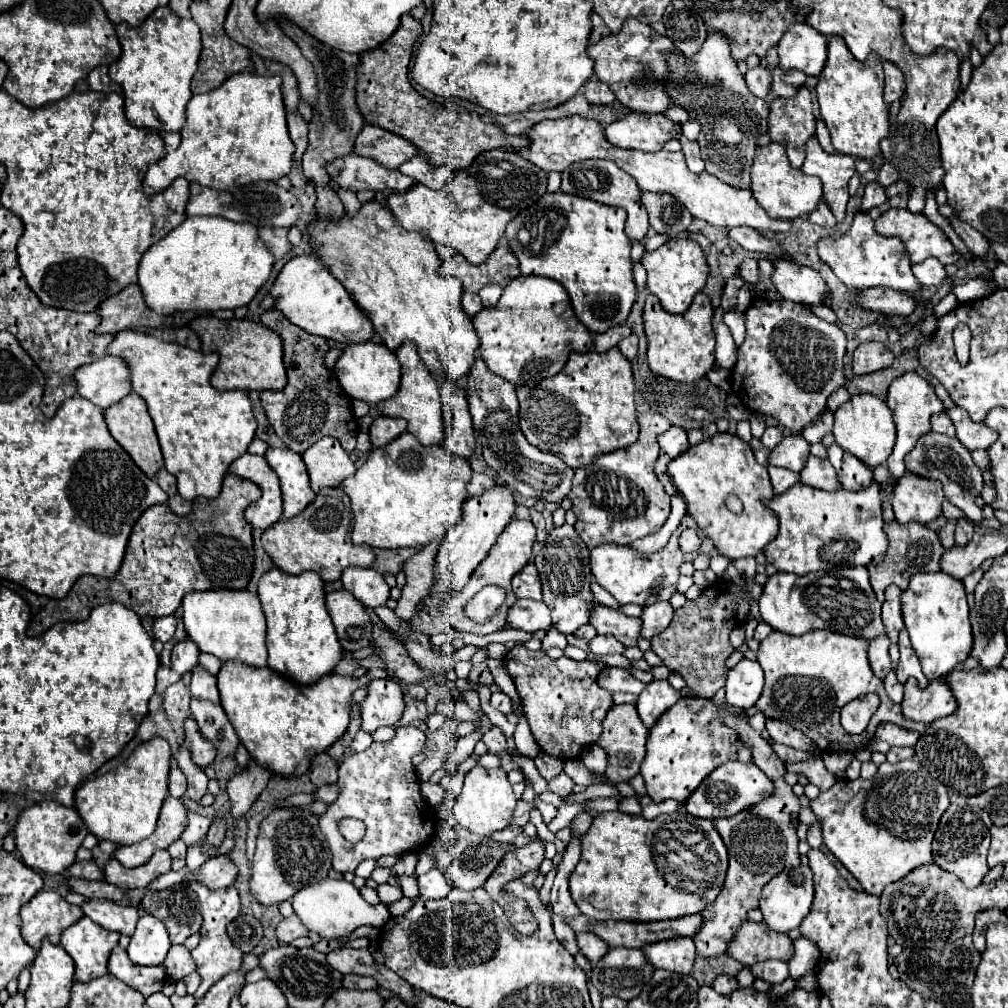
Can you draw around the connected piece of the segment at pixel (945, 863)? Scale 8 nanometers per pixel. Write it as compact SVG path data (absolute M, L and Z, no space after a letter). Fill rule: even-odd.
M950 805L946 809L946 813L942 815L938 831L934 835L934 843L932 843L934 863L946 871L958 875L968 889L978 887L984 881L986 871L988 871L986 855L988 855L988 847L990 847L990 827L992 827L992 821L986 811ZM978 839L982 839L980 845L978 845Z

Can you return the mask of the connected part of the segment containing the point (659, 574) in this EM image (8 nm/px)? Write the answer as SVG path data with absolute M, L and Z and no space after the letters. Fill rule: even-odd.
M686 513L678 525L678 529L672 533L668 545L652 555L646 557L637 557L634 555L623 555L618 551L618 546L614 543L604 543L598 545L592 555L590 555L590 565L592 565L592 573L596 577L596 583L600 583L618 603L636 603L636 605L650 605L656 601L670 601L672 593L676 593L676 583L680 577L680 565L684 561L694 561L694 555L688 555L680 549L678 539L680 533L684 529L694 529L696 533L700 533L698 523L690 517L690 513ZM636 567L636 569L634 569Z

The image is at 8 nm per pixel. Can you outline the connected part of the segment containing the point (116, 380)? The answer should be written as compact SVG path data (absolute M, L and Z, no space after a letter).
M106 355L104 359L82 365L74 377L78 395L90 399L102 409L108 409L132 391L130 367L116 355Z

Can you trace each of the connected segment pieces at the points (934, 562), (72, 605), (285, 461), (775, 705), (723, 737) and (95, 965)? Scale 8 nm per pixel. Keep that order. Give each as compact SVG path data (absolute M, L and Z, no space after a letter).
M892 521L886 527L888 527L888 543L890 543L888 553L886 553L882 565L876 565L874 569L870 569L870 583L872 583L872 589L874 589L876 597L878 597L878 601L884 601L884 589L888 585L892 585L896 581L896 577L902 575L904 571L908 575L940 571L938 559L944 553L942 545L940 545L940 539L938 539L938 533L926 529L922 523L910 521L906 525L900 525L898 521Z
M228 473L224 477L222 491L216 499L204 499L198 497L192 501L192 511L186 517L178 517L176 513L170 511L168 505L154 505L150 507L134 525L132 535L128 539L128 549L122 561L120 571L112 579L104 577L92 577L92 575L82 575L78 583L70 589L70 593L64 599L52 599L36 617L32 619L32 629L34 635L46 631L50 625L60 623L60 621L84 621L88 619L90 611L96 605L104 603L124 603L126 607L134 609L140 617L164 617L172 615L178 607L180 601L186 593L192 591L216 591L216 589L228 589L228 591L242 591L252 579L254 571L254 543L252 543L252 525L244 519L244 509L260 497L260 487L256 483L250 483L248 479L236 477Z
M268 447L264 457L280 479L284 497L284 517L290 519L298 515L302 509L306 509L306 505L310 505L316 497L314 491L310 489L304 461L290 449L274 449L274 447Z
M826 629L810 631L800 637L772 631L758 649L758 663L766 673L766 685L756 707L766 717L788 721L806 737L810 737L822 751L856 751L868 745L868 733L872 731L872 727L868 727L864 735L846 733L840 725L840 707L864 693L876 691L880 695L880 707L874 715L876 725L890 721L900 727L924 733L926 723L908 721L902 713L902 707L888 699L882 679L874 677L866 657L868 643L868 639Z
M682 697L672 705L662 721L654 725L648 735L648 753L640 765L640 775L646 781L648 795L654 801L676 799L678 803L686 803L690 793L724 761L736 759L738 735L730 729L716 711L712 701L704 701L698 697Z
M88 917L70 925L60 939L60 945L76 963L76 981L90 981L106 973L110 951L118 945L120 935L106 931Z

